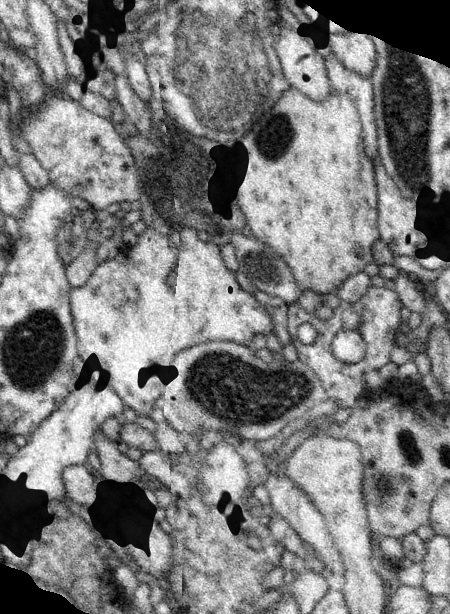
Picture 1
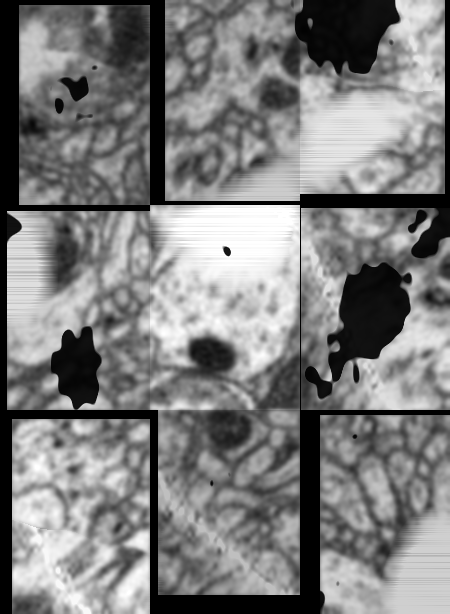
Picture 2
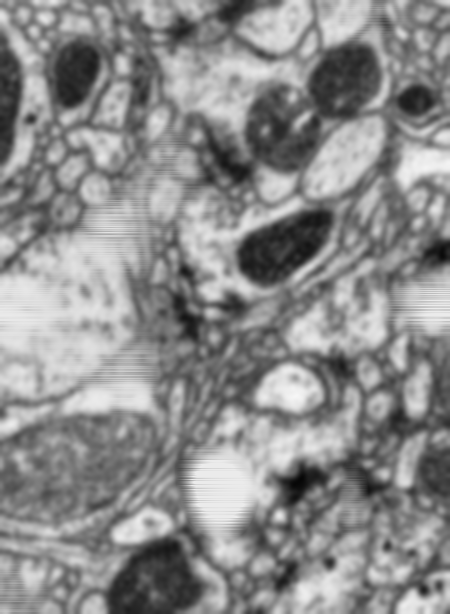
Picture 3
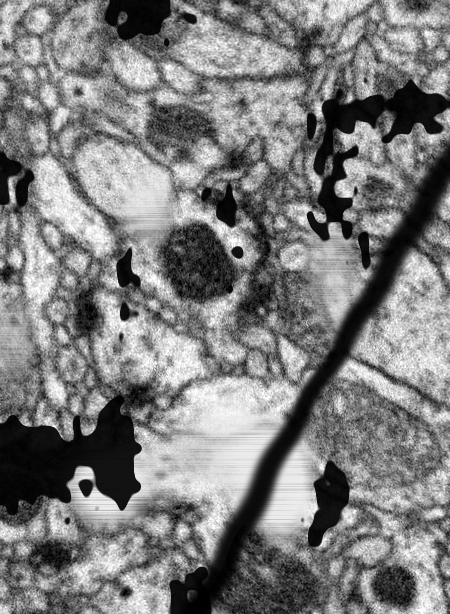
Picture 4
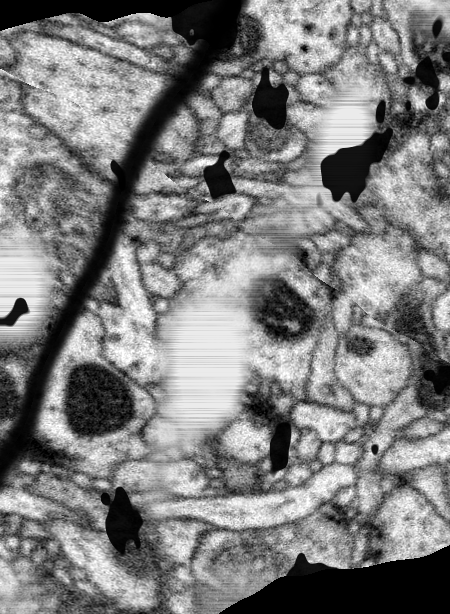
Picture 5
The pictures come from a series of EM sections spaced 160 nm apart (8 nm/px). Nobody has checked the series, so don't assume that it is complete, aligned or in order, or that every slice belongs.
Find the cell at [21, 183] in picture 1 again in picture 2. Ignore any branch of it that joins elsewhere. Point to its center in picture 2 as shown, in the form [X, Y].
[367, 178]

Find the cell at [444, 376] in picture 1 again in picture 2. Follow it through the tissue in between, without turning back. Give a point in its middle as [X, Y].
[173, 72]

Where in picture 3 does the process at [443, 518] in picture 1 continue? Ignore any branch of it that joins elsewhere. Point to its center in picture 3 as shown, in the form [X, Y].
[277, 29]

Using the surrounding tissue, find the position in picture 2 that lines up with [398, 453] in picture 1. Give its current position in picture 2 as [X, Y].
[279, 51]

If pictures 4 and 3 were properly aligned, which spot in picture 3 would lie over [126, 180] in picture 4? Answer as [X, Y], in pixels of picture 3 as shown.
[334, 173]

